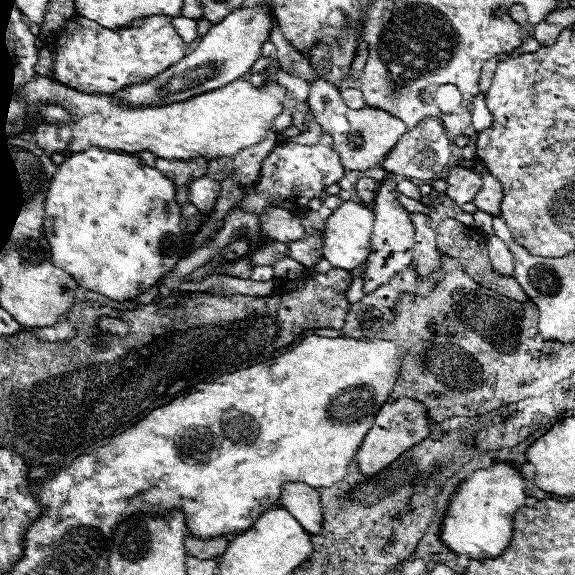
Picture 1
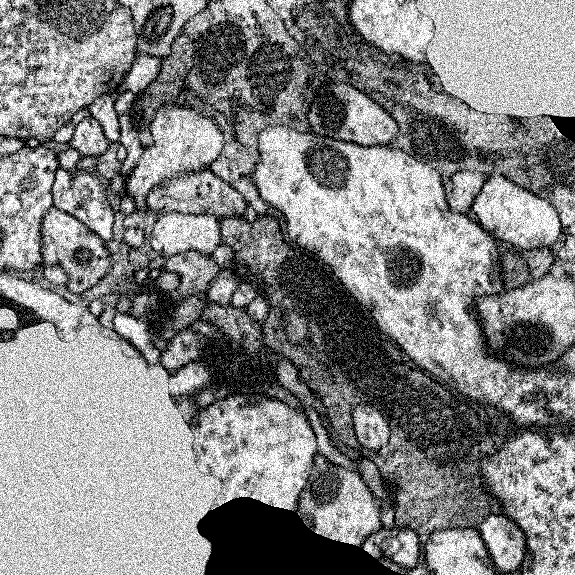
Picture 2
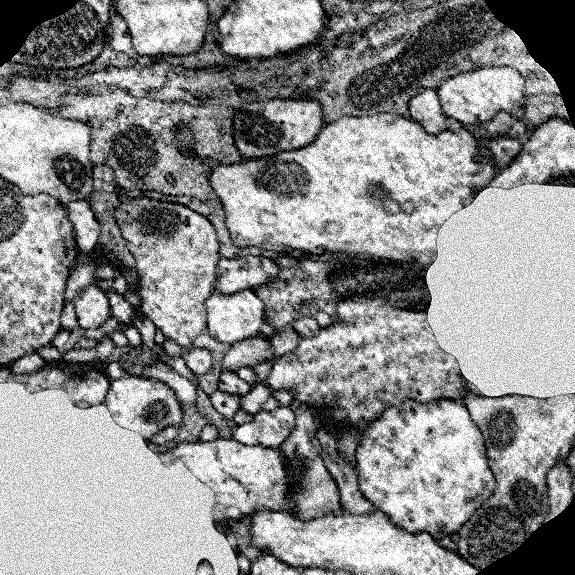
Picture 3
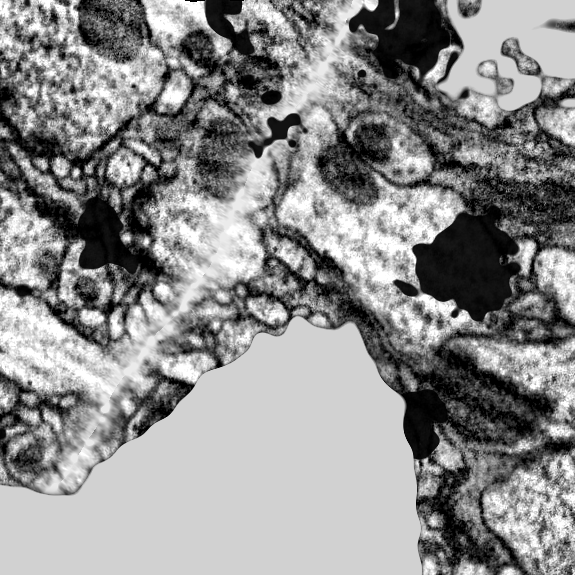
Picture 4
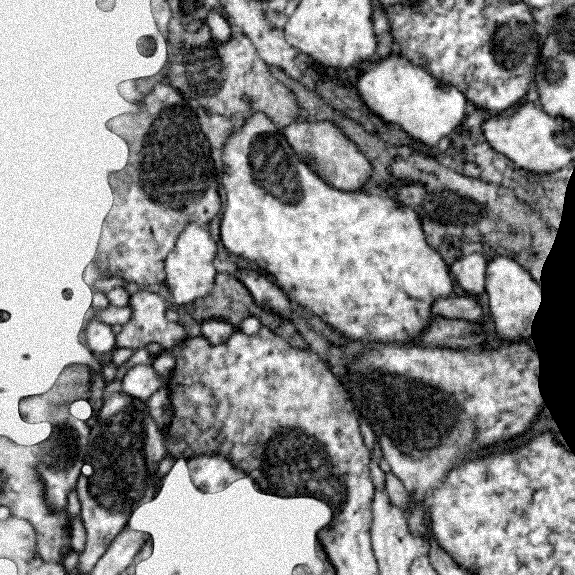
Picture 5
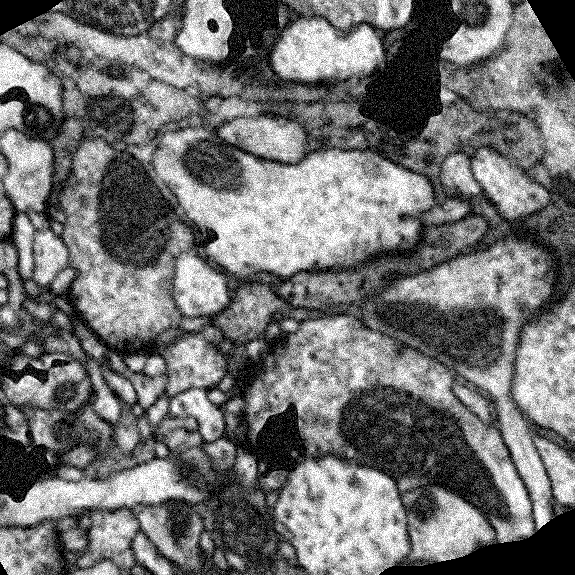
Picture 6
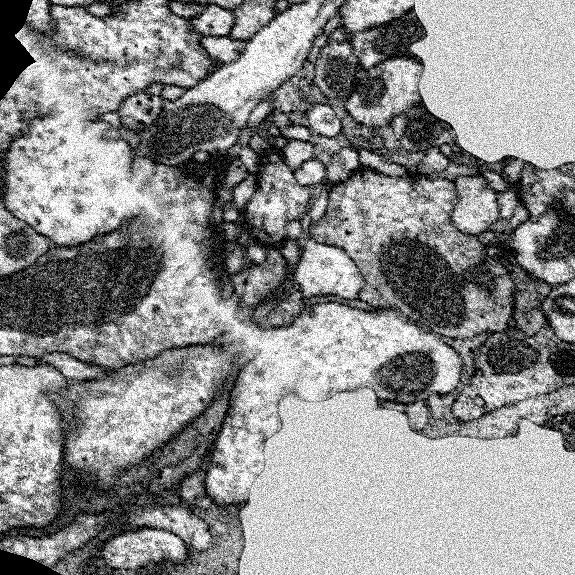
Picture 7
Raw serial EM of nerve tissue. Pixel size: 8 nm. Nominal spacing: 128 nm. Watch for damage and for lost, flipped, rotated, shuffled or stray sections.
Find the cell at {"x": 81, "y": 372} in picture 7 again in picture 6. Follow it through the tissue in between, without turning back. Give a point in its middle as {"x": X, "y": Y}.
{"x": 474, "y": 400}

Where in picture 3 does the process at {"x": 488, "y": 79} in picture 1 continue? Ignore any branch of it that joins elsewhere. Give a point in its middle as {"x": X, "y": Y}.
{"x": 30, "y": 363}

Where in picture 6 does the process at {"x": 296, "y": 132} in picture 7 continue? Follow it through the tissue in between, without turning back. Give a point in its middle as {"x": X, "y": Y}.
{"x": 123, "y": 388}

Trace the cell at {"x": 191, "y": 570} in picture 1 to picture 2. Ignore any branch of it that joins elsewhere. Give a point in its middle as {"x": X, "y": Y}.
{"x": 539, "y": 259}

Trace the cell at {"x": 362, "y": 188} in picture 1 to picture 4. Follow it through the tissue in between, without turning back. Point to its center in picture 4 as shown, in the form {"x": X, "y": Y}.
{"x": 163, "y": 291}

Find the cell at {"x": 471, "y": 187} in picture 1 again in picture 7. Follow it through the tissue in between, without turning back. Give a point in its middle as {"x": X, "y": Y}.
{"x": 476, "y": 208}

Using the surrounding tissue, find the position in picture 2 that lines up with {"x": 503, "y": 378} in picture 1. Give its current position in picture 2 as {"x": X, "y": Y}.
{"x": 269, "y": 39}

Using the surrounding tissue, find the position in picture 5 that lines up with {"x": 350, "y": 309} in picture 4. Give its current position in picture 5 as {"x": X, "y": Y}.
{"x": 300, "y": 322}

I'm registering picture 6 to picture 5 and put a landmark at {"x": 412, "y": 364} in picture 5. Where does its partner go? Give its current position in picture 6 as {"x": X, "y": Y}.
{"x": 447, "y": 280}

